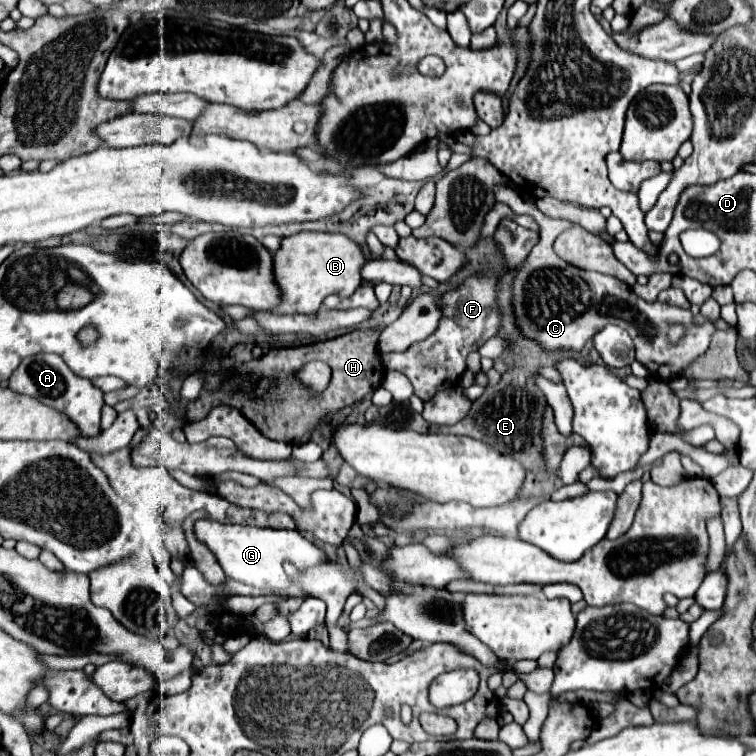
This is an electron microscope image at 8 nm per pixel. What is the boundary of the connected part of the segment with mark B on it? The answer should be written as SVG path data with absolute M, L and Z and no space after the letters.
M300 231L282 239L282 247L274 253L274 275L282 289L282 303L274 313L314 315L328 295L350 297L360 285L360 269L366 263L362 247L342 233Z

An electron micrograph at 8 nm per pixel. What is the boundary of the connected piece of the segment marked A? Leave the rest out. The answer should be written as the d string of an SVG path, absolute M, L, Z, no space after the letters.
M38 353L38 355L26 357L12 373L10 389L16 393L34 397L40 403L50 405L52 409L58 409L78 427L82 437L94 437L102 431L100 411L104 407L104 399L102 399L104 393L98 387L94 387L88 379L82 379L76 373L72 373L68 365L64 365L62 357L54 353Z

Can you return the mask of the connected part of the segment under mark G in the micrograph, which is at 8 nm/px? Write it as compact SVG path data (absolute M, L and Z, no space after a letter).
M200 519L196 521L196 537L204 541L208 549L216 555L226 577L274 593L284 591L292 585L292 579L284 571L284 563L292 563L296 569L312 569L330 563L326 551L310 543L298 531L262 529L262 527L248 527L248 525L222 525L212 519Z

